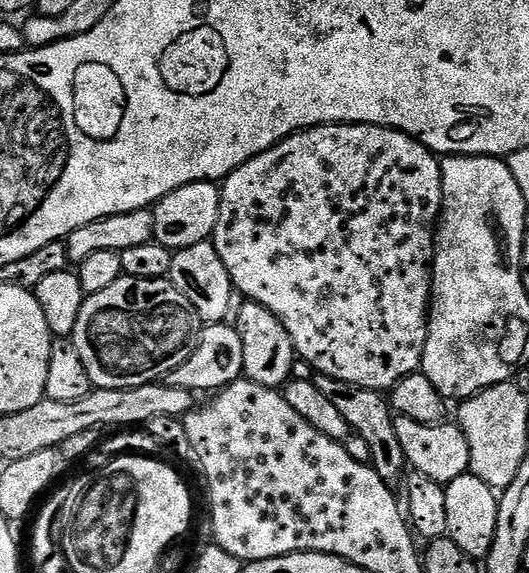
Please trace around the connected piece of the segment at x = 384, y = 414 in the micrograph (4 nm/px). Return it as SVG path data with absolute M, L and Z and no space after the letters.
M323 373L317 374L313 378L316 388L324 393L325 398L329 400L340 411L350 425L351 430L360 440L366 444L366 449L370 452L368 456L369 464L384 479L384 483L391 487L397 486L397 481L402 476L405 478L408 473L404 447L400 447L400 438L396 435L394 418L396 416L389 400L379 390L360 387L356 383L344 383L340 379L332 379Z

